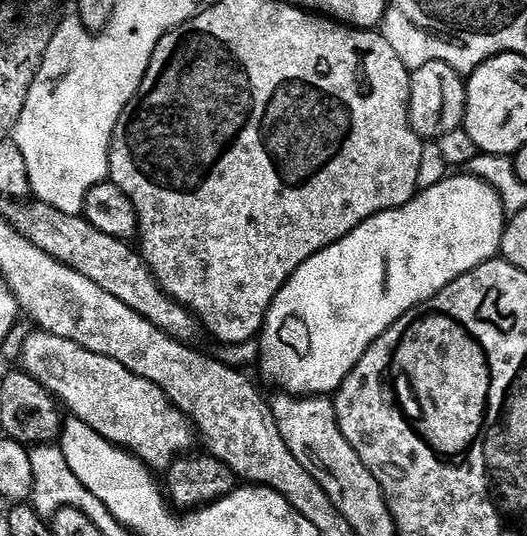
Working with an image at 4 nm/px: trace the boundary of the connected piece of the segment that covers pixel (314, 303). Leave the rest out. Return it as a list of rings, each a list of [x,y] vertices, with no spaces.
[[[470,172],[456,174],[459,174],[456,178],[455,175],[449,176],[441,184],[433,184],[433,188],[420,190],[404,206],[386,210],[369,220],[365,220],[356,230],[346,234],[339,242],[334,242],[329,248],[309,256],[309,260],[305,260],[305,264],[301,264],[301,268],[297,268],[297,272],[293,272],[291,279],[284,284],[281,292],[277,292],[273,304],[267,310],[267,318],[263,321],[263,329],[257,338],[257,343],[259,342],[259,370],[263,373],[265,381],[272,382],[276,386],[274,388],[276,391],[296,396],[334,395],[339,385],[349,376],[349,372],[353,372],[353,368],[359,363],[361,356],[365,356],[365,352],[370,346],[394,322],[401,320],[401,316],[405,316],[410,310],[417,309],[423,302],[427,302],[433,296],[441,293],[449,284],[453,284],[461,276],[473,272],[481,264],[492,261],[499,254],[501,236],[503,235],[503,229],[507,227],[509,217],[507,211],[503,209],[501,196],[488,182],[483,182]]]

